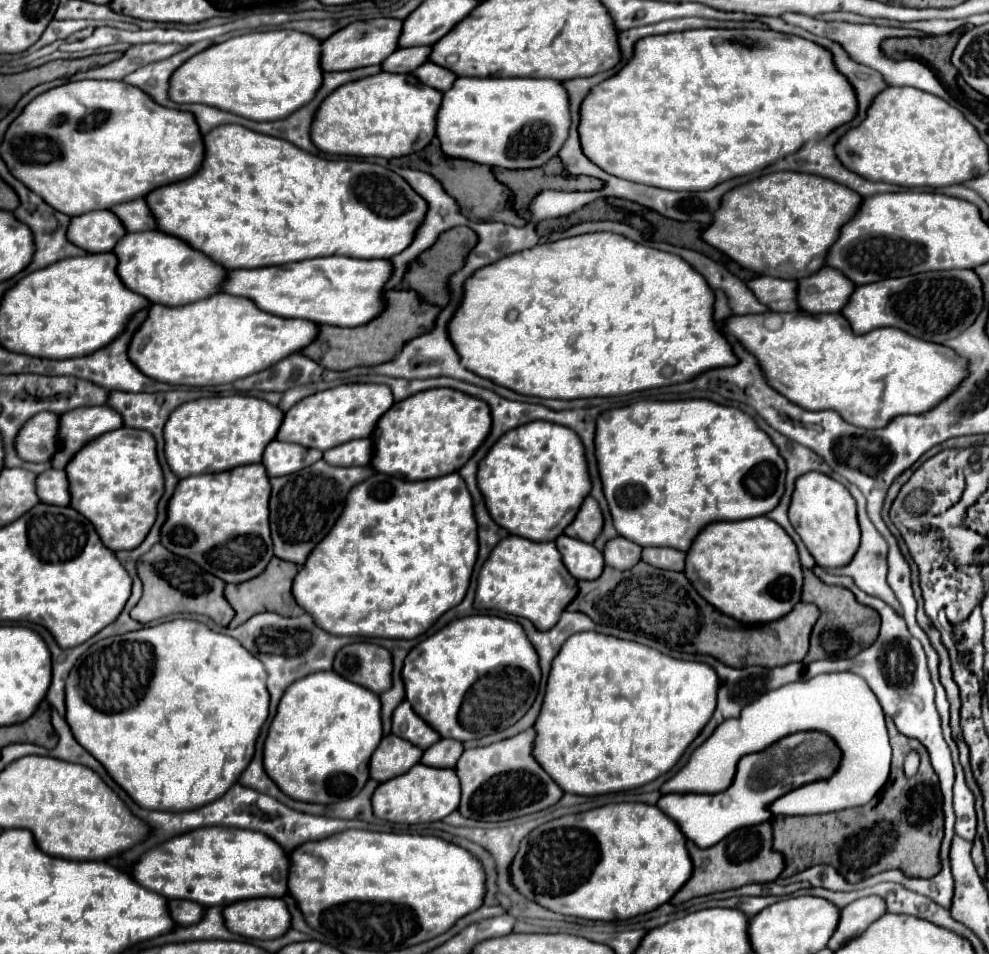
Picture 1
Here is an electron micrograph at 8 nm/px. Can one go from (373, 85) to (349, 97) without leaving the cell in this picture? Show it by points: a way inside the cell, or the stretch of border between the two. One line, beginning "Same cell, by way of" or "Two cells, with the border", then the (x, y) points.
Same cell, by way of (343, 91)

